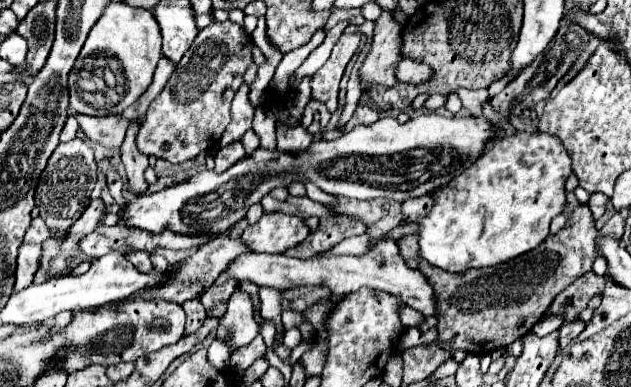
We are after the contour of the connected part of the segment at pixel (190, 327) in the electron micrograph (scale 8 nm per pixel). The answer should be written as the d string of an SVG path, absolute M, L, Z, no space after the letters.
M194 298L194 300L184 302L184 304L182 304L182 308L184 308L186 316L188 316L186 332L184 332L184 334L192 334L192 332L196 332L196 330L202 326L202 322L206 320L206 310L204 310L204 306L202 306L200 298Z

